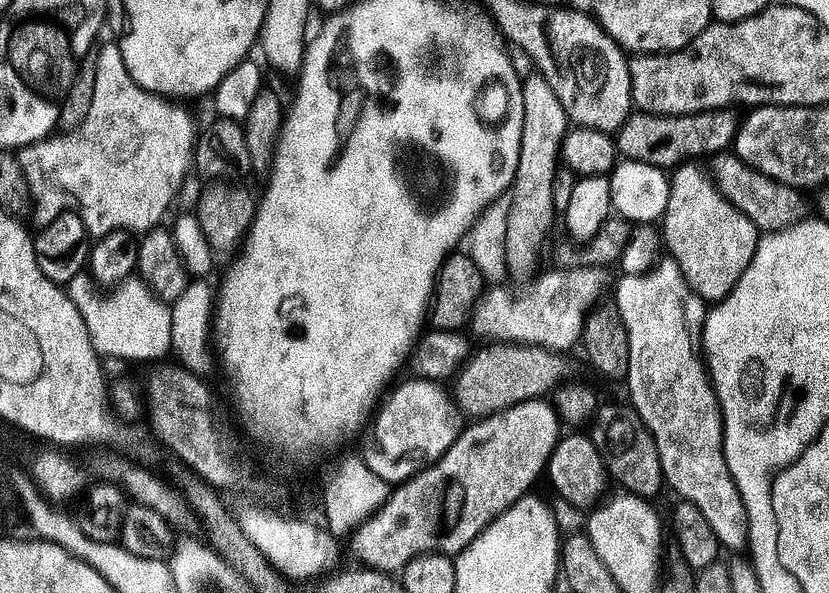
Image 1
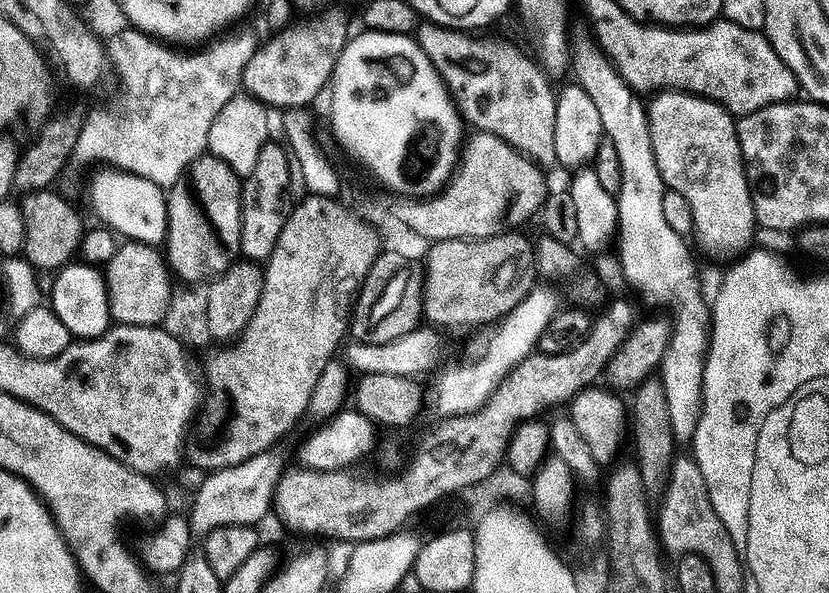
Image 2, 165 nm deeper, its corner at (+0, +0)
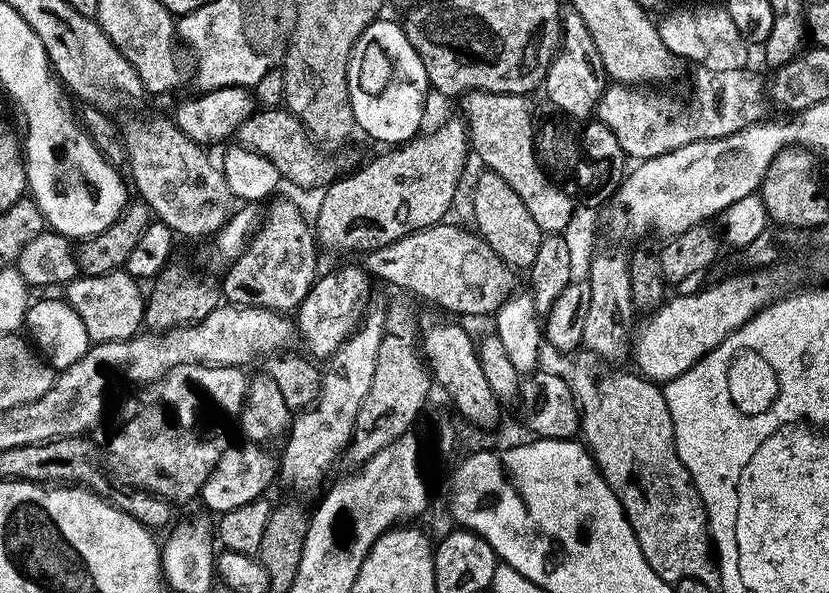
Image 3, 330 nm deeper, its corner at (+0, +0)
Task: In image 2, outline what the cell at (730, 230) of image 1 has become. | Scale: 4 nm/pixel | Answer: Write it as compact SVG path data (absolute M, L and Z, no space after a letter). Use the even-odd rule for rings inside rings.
M661 92L653 95L651 100L647 110L654 158L658 162L665 189L682 194L693 210L694 240L700 243L701 250L708 256L743 257L753 247L752 239L758 233L758 225L752 191L744 169L737 121L721 104L701 96L691 96L688 92Z

